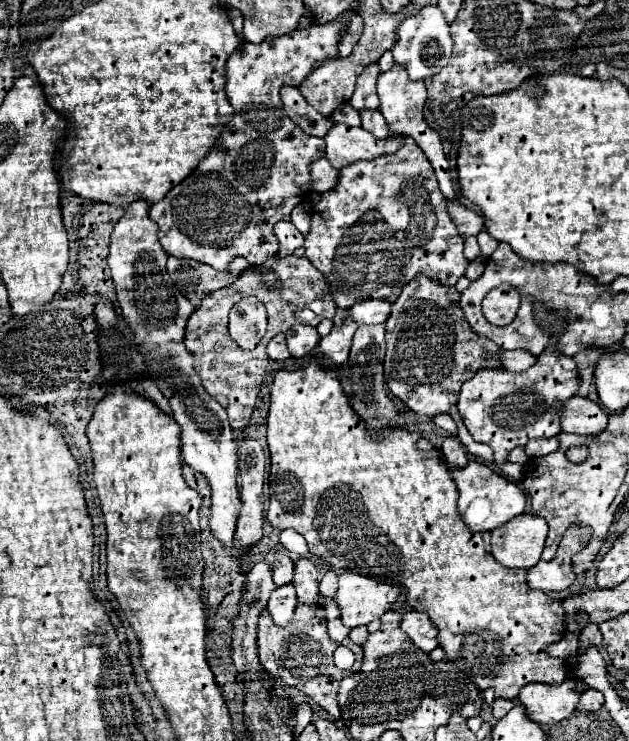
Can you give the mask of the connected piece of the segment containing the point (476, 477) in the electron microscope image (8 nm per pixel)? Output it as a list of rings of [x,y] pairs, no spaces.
[[[469,461],[465,469],[453,469],[451,477],[459,489],[461,517],[471,531],[493,531],[525,511],[525,503],[527,503],[525,493],[515,483],[507,481],[501,475],[495,475],[489,467],[477,461]]]

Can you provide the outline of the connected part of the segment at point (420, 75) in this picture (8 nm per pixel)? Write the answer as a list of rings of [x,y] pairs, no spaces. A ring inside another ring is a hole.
[[[437,5],[423,7],[419,13],[407,17],[399,27],[397,27],[397,39],[391,49],[395,63],[405,65],[409,71],[411,79],[427,79],[435,73],[439,73],[451,57],[451,33],[449,33],[449,23],[445,21],[441,9]]]

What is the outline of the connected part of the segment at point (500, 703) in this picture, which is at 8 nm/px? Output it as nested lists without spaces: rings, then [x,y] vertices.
[[[495,699],[495,703],[493,703],[493,715],[495,715],[495,719],[501,719],[509,709],[513,709],[515,707],[515,701],[507,701],[507,699]]]

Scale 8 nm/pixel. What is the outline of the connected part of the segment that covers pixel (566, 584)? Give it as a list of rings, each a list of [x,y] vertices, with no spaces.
[[[563,553],[553,561],[539,561],[539,565],[527,571],[529,587],[541,589],[545,593],[565,591],[571,587],[573,581],[575,581],[575,573],[571,565],[571,557],[565,557]]]

